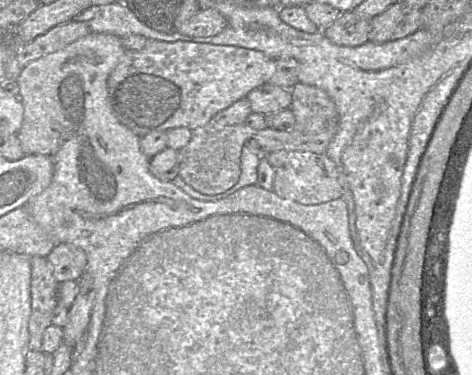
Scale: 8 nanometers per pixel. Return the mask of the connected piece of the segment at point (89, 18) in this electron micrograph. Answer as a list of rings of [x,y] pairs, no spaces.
[[[124,2],[91,7],[73,20],[84,22],[91,32],[117,37],[139,35],[146,39],[163,42],[184,38],[184,35],[178,32],[168,34],[151,29],[142,23]]]

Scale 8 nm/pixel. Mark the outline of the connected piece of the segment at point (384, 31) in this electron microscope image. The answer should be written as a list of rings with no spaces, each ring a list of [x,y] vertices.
[[[400,2],[370,19],[369,42],[386,43],[405,38],[421,28],[421,9],[410,9]]]

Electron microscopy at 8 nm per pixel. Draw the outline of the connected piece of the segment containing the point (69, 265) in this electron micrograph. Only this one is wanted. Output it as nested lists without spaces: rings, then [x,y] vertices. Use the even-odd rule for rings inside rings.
[[[70,243],[56,244],[46,258],[53,267],[53,274],[58,283],[77,281],[87,263],[85,252]]]

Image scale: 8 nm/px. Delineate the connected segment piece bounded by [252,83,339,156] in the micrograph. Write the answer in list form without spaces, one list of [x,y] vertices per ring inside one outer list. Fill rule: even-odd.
[[[296,83],[291,88],[291,95],[292,103],[290,109],[295,117],[293,130],[281,132],[266,128],[257,132],[255,136],[252,136],[252,139],[258,142],[263,156],[278,151],[325,154],[339,125],[339,114],[335,103],[323,90],[304,83]]]

